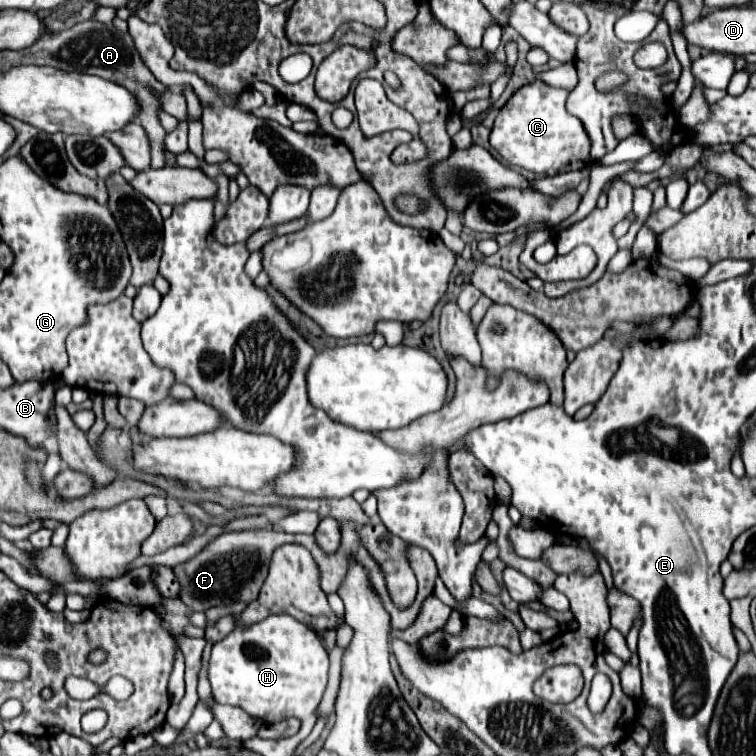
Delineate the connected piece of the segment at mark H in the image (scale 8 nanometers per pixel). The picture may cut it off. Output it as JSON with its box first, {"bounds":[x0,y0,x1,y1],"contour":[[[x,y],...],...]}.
{"bounds":[208,614,329,728],"contour":[[[271,614],[251,628],[235,628],[213,646],[208,680],[219,704],[243,708],[261,722],[299,718],[305,728],[315,726],[315,708],[327,686],[329,658],[317,634],[287,614]]]}

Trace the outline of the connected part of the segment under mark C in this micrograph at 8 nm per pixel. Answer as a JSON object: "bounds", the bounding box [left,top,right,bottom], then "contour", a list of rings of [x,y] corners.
{"bounds":[489,80,591,176],"contour":[[[533,80],[517,88],[505,106],[499,110],[489,144],[509,164],[525,168],[535,174],[557,176],[559,172],[581,170],[591,162],[587,132],[579,118],[565,110],[567,90],[547,86],[543,80]]]}

